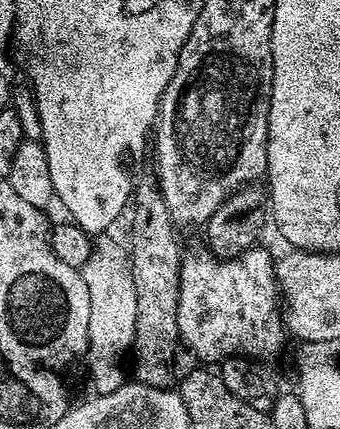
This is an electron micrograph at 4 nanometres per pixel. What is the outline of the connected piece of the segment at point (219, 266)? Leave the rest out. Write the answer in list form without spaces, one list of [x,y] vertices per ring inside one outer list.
[[[253,248],[245,250],[244,253],[238,255],[237,258],[217,258],[211,252],[203,252],[204,254],[196,254],[193,258],[185,257],[180,263],[180,299],[178,300],[177,324],[180,333],[180,342],[186,347],[189,346],[194,353],[200,358],[209,358],[213,364],[219,363],[221,360],[231,358],[233,356],[243,356],[249,360],[261,360],[260,358],[272,358],[284,346],[284,338],[286,339],[286,322],[282,317],[282,295],[280,292],[280,284],[276,280],[276,262],[266,251],[261,248]]]

